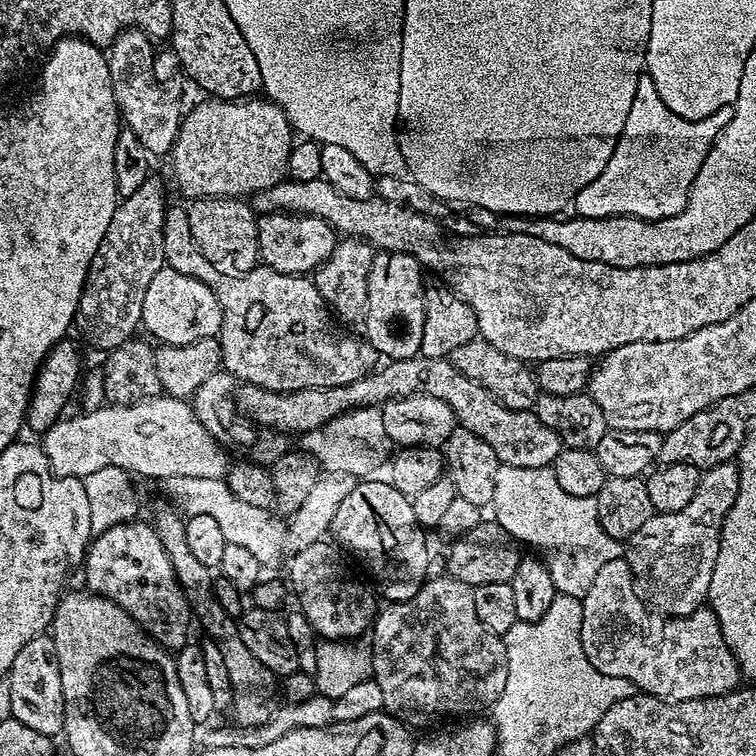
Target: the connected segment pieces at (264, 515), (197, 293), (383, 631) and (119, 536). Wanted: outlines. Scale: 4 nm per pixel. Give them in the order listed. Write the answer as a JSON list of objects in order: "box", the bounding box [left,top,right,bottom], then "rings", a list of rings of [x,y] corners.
[{"box":[162,478,286,566],"rings":[[[170,478],[163,481],[162,488],[168,491],[168,496],[173,500],[175,507],[185,517],[194,514],[207,514],[222,525],[222,534],[226,534],[228,544],[246,546],[246,550],[254,553],[254,558],[260,560],[261,565],[268,566],[271,560],[276,560],[285,543],[286,524],[275,511],[250,506],[250,502],[242,502],[228,486],[224,478]]]},{"box":[140,266,222,345],"rings":[[[165,266],[158,270],[158,274],[154,274],[146,290],[140,322],[143,331],[148,331],[147,335],[153,341],[160,340],[156,342],[161,345],[189,344],[202,338],[219,337],[222,306],[211,288],[186,274],[178,274],[178,270]]]},{"box":[370,574,508,722],"rings":[[[449,574],[435,576],[433,575],[424,581],[423,586],[418,590],[418,594],[414,594],[414,598],[397,600],[384,606],[388,608],[381,607],[376,613],[376,623],[370,629],[370,637],[372,636],[372,644],[370,643],[372,653],[371,679],[376,680],[378,686],[382,689],[384,711],[405,722],[413,722],[412,720],[418,719],[419,716],[460,716],[456,718],[468,718],[473,714],[483,713],[480,712],[483,708],[484,711],[491,709],[492,705],[498,702],[502,690],[506,690],[508,648],[503,642],[501,633],[486,630],[486,626],[482,626],[482,621],[478,619],[478,613],[474,610],[474,587]]]},{"box":[83,518,194,650],"rings":[[[133,518],[99,533],[89,543],[83,572],[87,591],[122,606],[162,647],[179,650],[189,643],[188,619],[191,621],[194,613],[174,574],[170,554],[151,523]]]}]

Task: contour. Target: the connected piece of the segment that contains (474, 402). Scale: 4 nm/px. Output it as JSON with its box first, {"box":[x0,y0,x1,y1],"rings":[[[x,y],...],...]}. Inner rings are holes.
{"box":[234,355,562,468],"rings":[[[418,355],[405,360],[388,360],[385,365],[385,368],[377,367],[346,386],[275,392],[262,386],[243,383],[234,396],[236,408],[240,415],[247,416],[261,428],[274,428],[285,434],[303,434],[318,430],[342,413],[352,412],[355,408],[383,406],[386,401],[396,400],[400,396],[429,396],[450,406],[459,427],[470,430],[470,434],[478,434],[482,442],[490,442],[490,448],[494,450],[501,464],[547,468],[562,451],[559,434],[550,430],[546,422],[539,420],[535,411],[523,412],[502,406],[502,402],[482,390],[478,382],[470,382],[470,378],[462,374],[462,370],[453,366],[451,359]]]}

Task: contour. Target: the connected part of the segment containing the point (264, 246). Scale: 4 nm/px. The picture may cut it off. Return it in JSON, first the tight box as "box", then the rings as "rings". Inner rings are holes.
{"box":[257,212,338,276],"rings":[[[272,212],[257,215],[258,250],[260,264],[265,268],[273,268],[282,274],[303,276],[315,273],[317,268],[334,254],[338,243],[338,233],[320,217],[312,215],[296,215],[290,212]]]}

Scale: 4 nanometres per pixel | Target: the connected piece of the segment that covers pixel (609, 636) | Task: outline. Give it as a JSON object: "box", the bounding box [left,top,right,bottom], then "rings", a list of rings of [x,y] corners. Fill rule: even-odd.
{"box":[582,558,742,700],"rings":[[[621,558],[612,562],[607,562],[602,570],[598,571],[594,582],[587,590],[582,599],[582,650],[586,654],[588,661],[594,666],[594,670],[598,670],[602,674],[606,674],[610,678],[626,678],[629,685],[636,684],[641,693],[657,696],[663,700],[693,700],[694,698],[702,698],[703,696],[721,696],[727,692],[734,692],[742,684],[742,671],[736,656],[732,653],[732,649],[728,647],[726,638],[722,634],[722,626],[720,619],[712,612],[711,607],[701,606],[698,610],[694,610],[690,616],[677,616],[675,618],[667,618],[668,620],[648,620],[648,612],[644,609],[644,604],[640,601],[640,596],[636,593],[637,577],[632,575],[632,567],[628,565],[627,559]]]}

